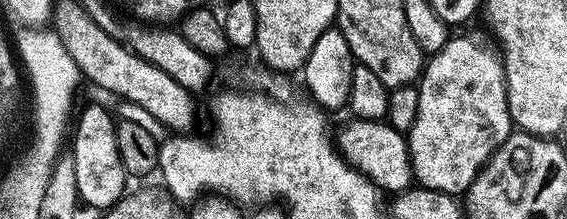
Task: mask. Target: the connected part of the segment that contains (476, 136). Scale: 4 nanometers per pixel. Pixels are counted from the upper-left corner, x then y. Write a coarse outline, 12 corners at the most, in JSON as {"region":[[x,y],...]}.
{"region":[[454,34],[408,133],[421,187],[472,186],[512,121],[503,57]]}

